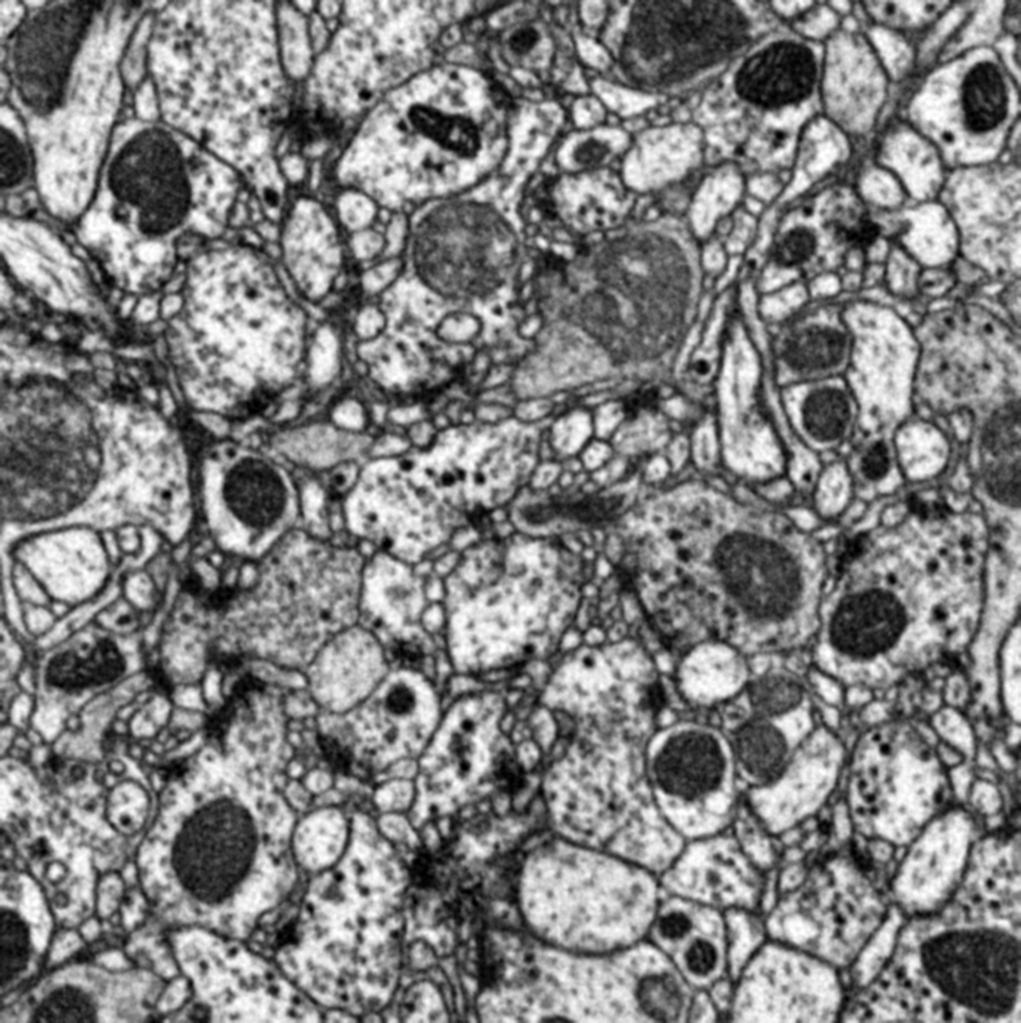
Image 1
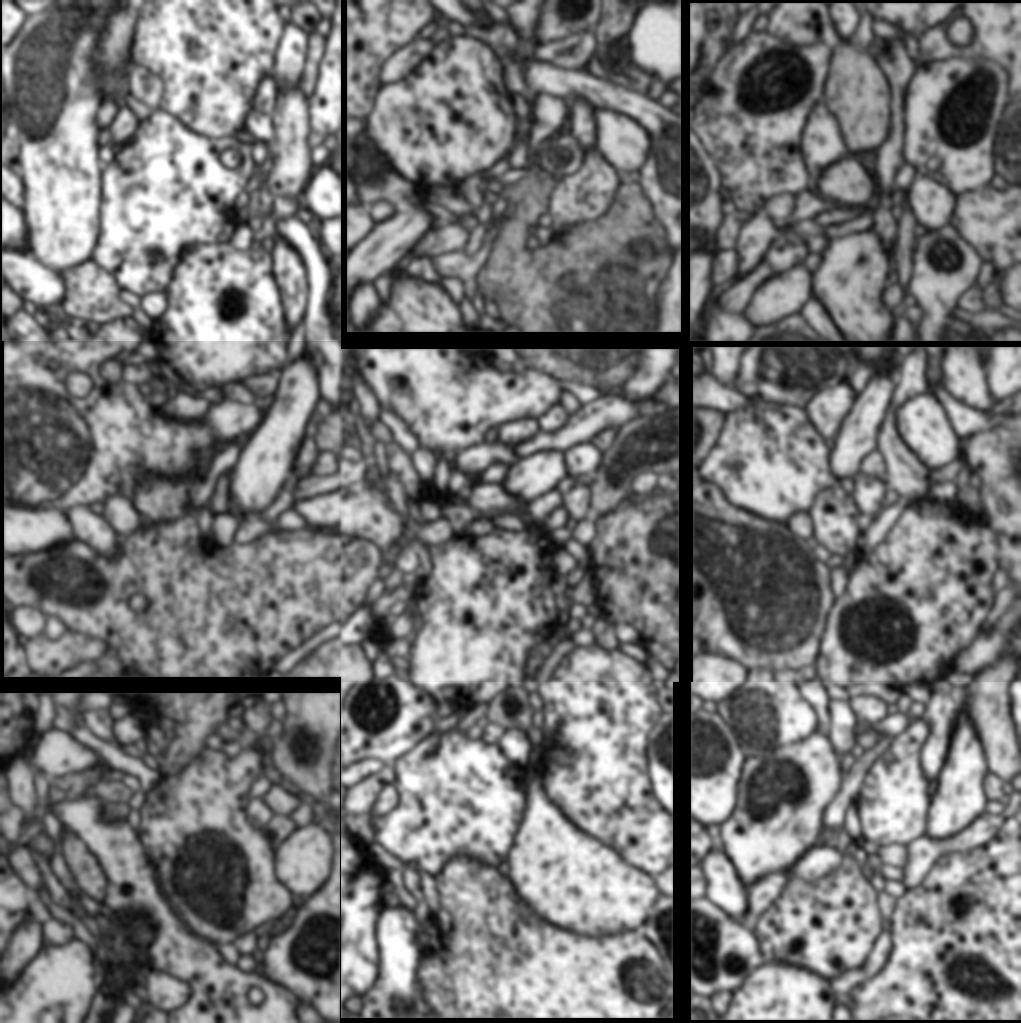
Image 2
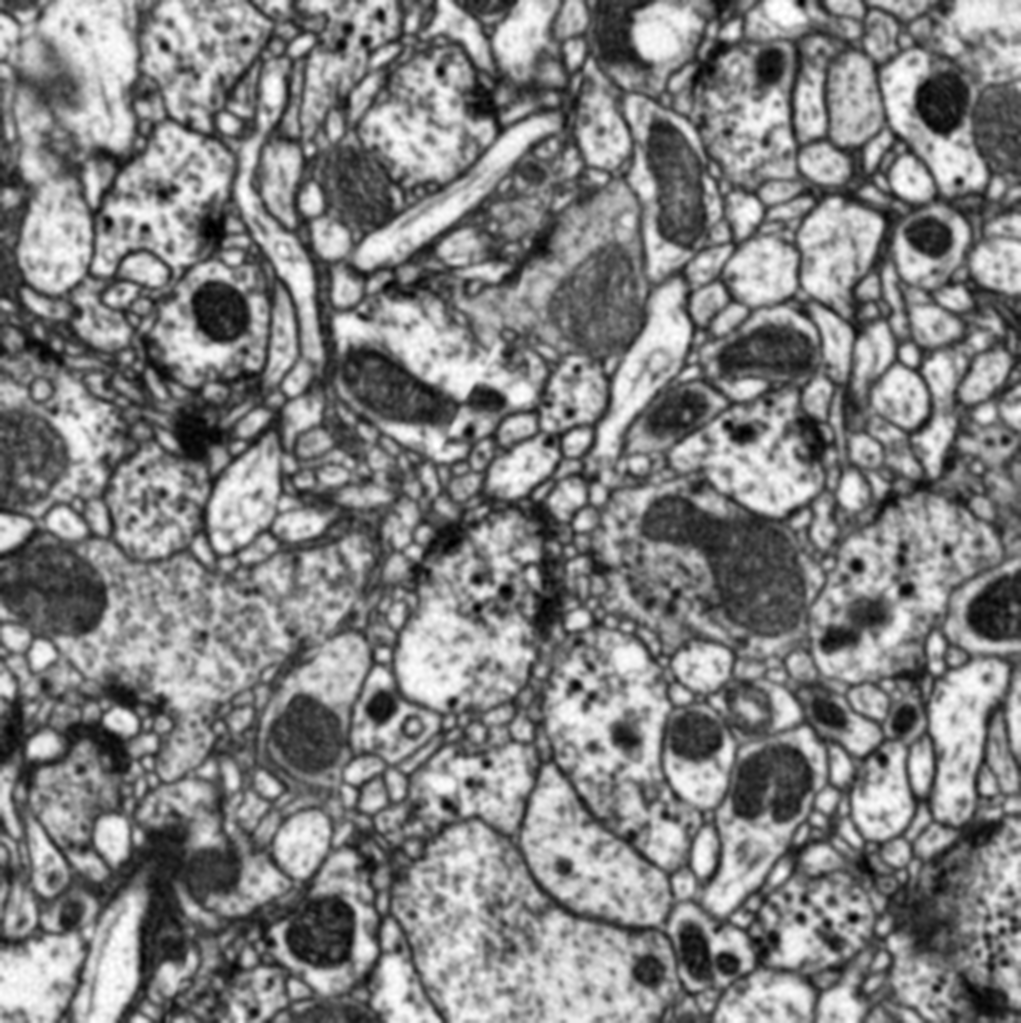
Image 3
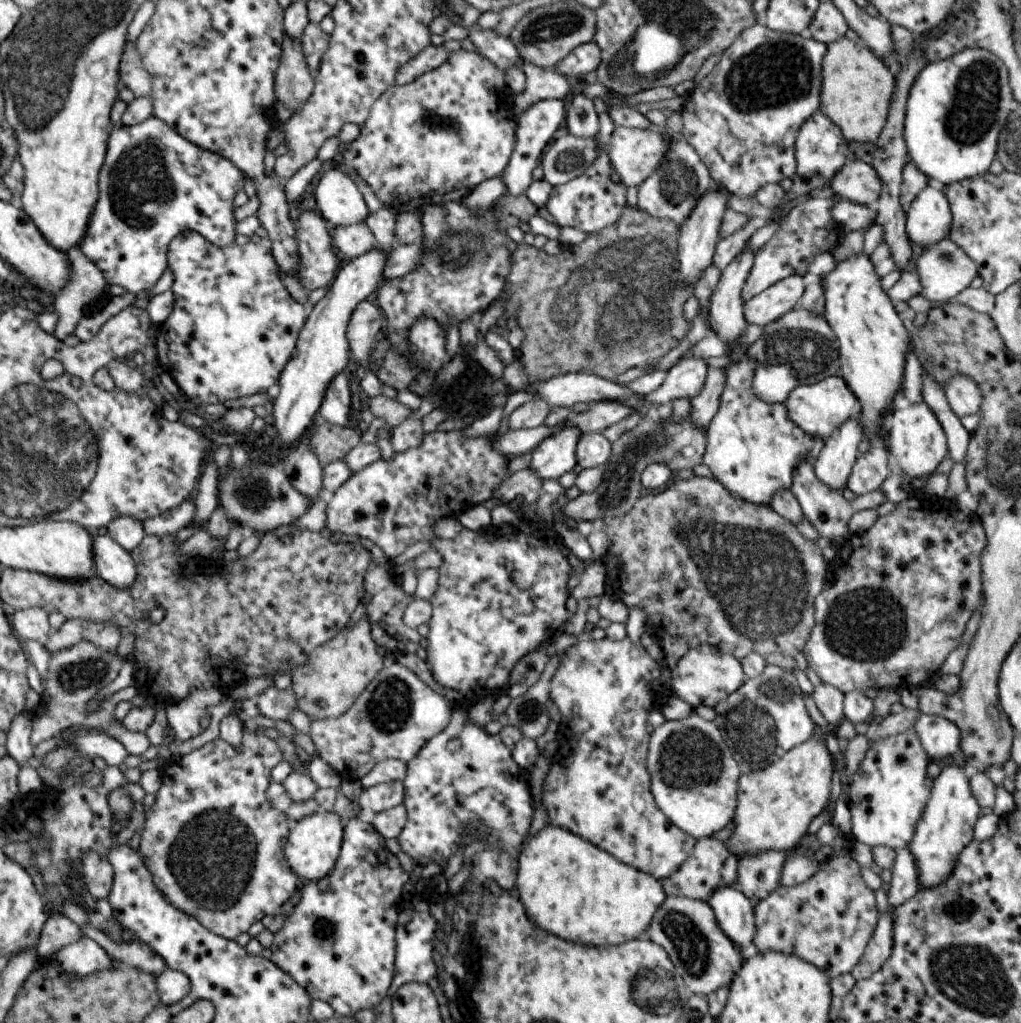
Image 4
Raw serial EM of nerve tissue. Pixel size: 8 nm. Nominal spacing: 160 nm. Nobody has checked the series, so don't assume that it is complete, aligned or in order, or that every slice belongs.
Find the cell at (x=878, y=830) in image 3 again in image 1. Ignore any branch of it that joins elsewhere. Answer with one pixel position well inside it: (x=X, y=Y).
(x=897, y=784)

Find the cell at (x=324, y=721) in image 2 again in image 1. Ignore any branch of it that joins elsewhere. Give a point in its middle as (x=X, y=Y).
(x=351, y=666)

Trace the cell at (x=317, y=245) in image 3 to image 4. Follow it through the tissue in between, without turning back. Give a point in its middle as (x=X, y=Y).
(x=354, y=241)

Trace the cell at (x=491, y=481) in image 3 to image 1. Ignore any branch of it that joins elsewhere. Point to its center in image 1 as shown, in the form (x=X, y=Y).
(x=571, y=432)

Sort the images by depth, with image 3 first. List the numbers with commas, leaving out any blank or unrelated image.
3, 2, 4, 1

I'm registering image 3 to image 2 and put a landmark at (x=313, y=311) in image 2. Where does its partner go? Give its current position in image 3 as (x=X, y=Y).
(x=307, y=320)

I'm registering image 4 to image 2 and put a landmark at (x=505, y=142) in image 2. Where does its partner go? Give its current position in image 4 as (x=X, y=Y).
(x=499, y=151)

